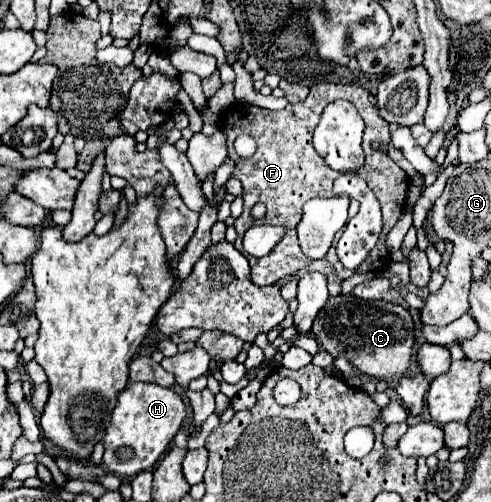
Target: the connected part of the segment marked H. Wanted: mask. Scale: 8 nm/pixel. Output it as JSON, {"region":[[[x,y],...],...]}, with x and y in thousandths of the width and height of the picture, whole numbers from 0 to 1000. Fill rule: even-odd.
{"region":[[[261,765],[253,781],[244,781],[236,813],[228,821],[224,845],[216,853],[212,869],[212,932],[244,952],[265,952],[289,936],[305,936],[346,892],[363,853],[371,849],[379,833],[379,805],[367,785],[358,785],[350,773],[334,773],[322,765]],[[244,888],[265,888],[277,908],[261,920],[244,920],[232,900]]]}

